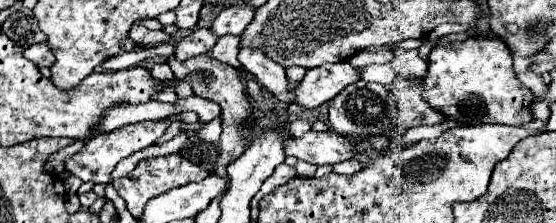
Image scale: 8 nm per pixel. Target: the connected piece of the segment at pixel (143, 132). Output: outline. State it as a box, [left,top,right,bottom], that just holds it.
[64,121,168,183]

